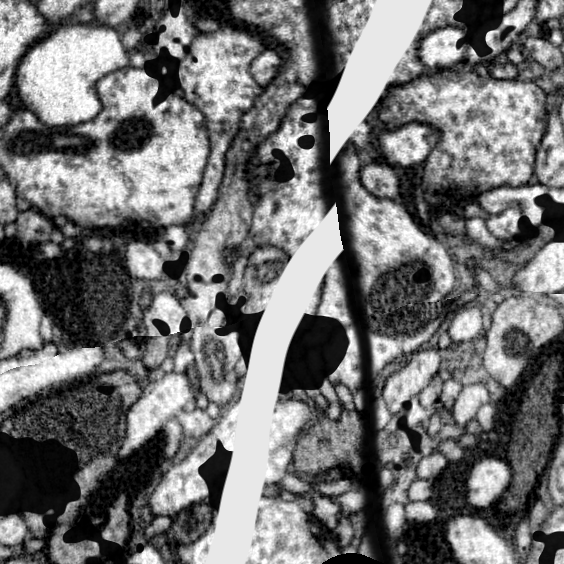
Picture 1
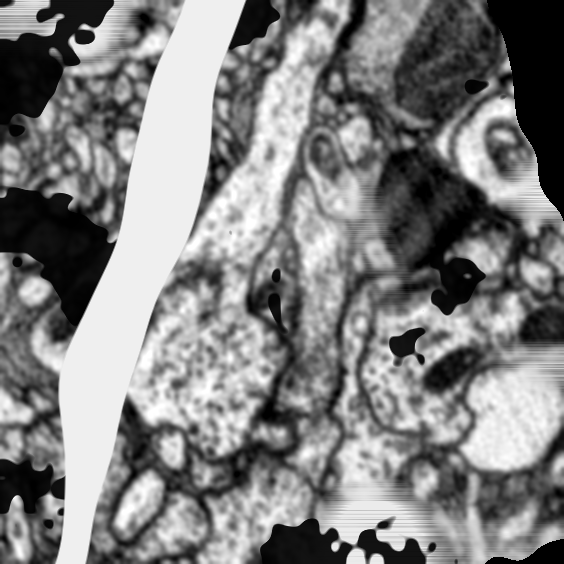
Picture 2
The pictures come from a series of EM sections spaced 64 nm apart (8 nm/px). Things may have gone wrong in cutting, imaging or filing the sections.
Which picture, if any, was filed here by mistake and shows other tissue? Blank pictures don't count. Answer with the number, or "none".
none

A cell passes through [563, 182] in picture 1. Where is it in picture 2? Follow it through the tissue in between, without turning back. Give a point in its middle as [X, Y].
[16, 531]

